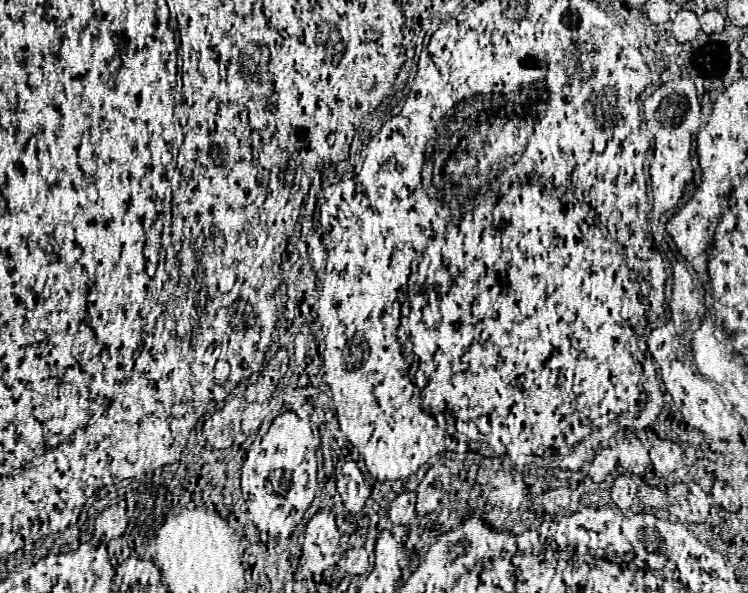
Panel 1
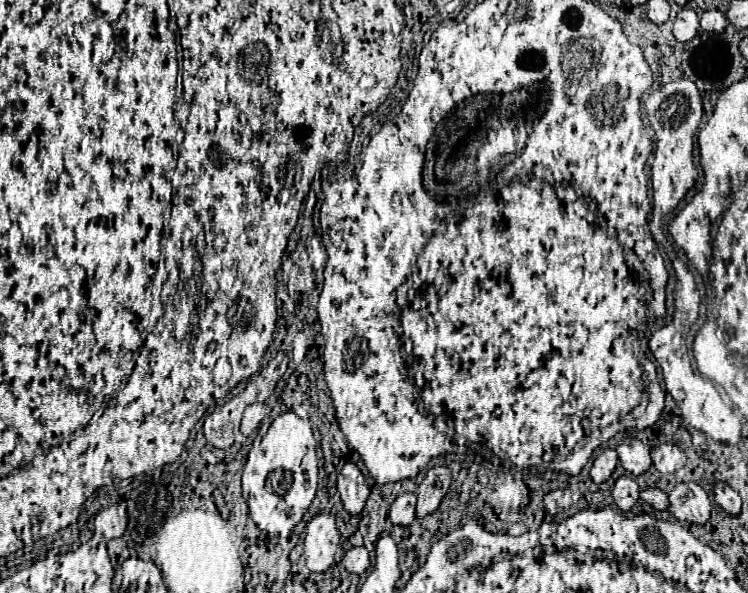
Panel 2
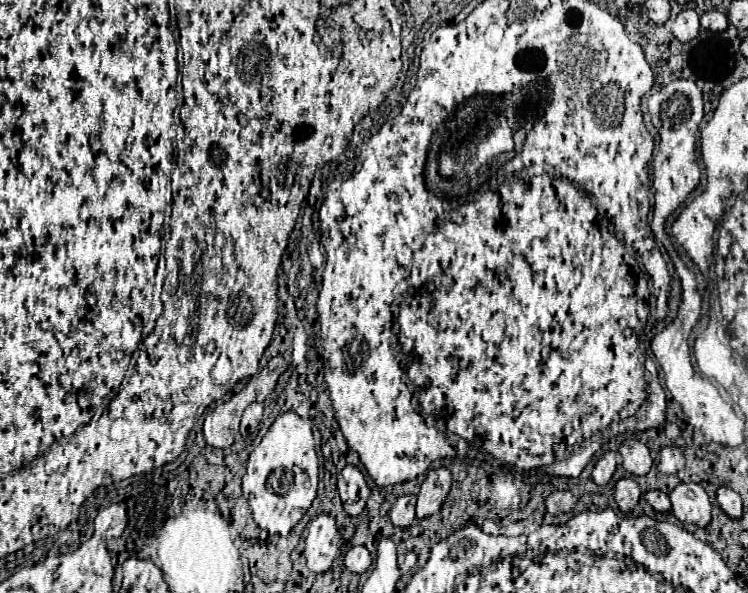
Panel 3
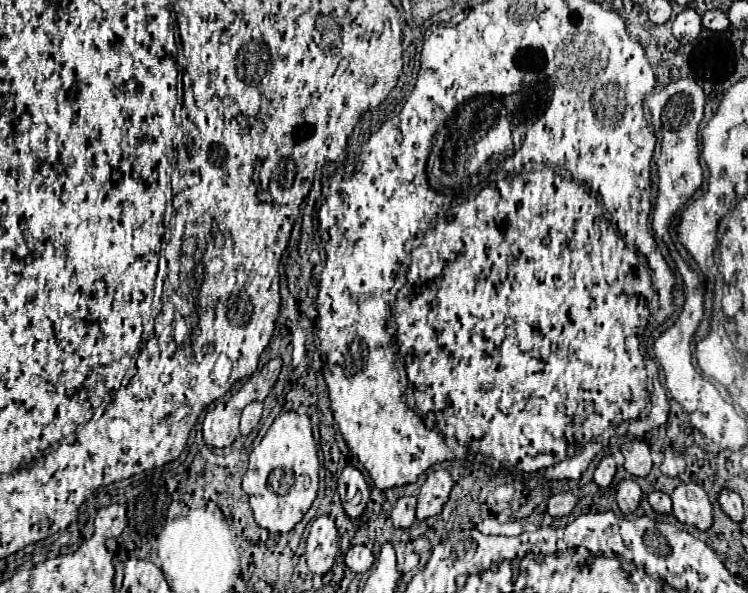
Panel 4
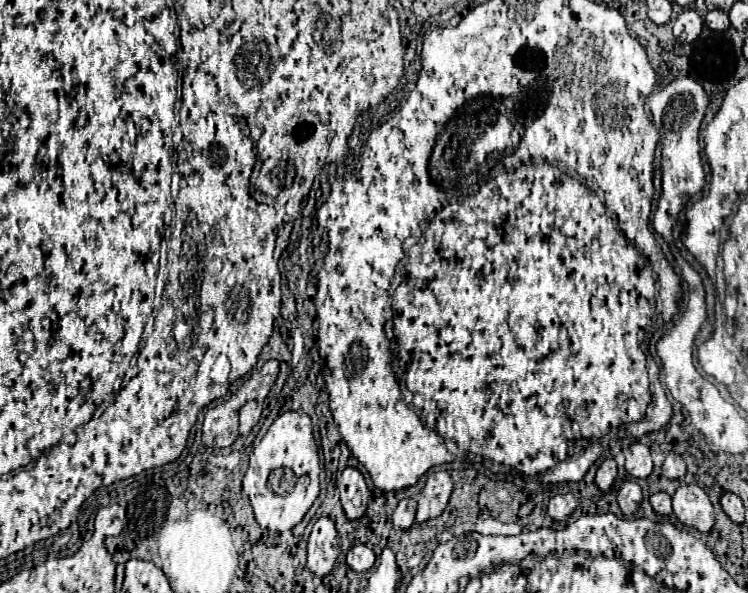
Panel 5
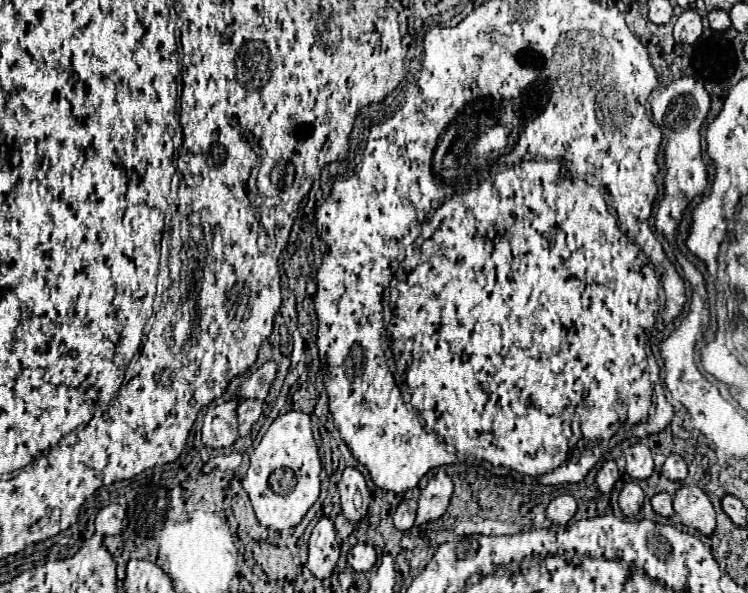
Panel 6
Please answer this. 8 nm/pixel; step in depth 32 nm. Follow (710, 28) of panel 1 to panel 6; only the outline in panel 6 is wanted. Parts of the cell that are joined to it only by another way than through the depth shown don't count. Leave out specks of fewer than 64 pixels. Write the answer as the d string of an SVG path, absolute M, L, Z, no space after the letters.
M712 10L708 14L708 24L710 24L712 30L720 30L722 32L722 30L730 28L730 18L728 18L728 14L724 10Z

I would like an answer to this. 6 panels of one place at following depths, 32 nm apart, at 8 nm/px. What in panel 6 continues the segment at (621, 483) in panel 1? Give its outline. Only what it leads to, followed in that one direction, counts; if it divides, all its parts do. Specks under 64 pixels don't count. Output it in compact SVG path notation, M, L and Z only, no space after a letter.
M626 482L620 490L620 496L618 496L618 504L620 504L620 510L626 514L626 516L636 516L640 506L644 502L644 492L642 488L636 484L636 482Z

